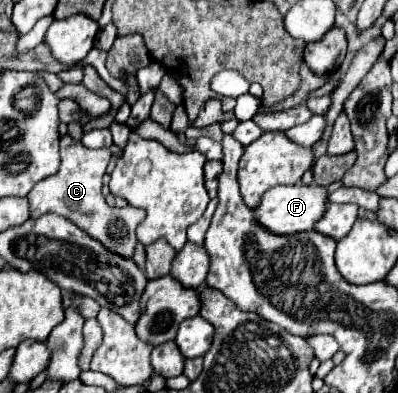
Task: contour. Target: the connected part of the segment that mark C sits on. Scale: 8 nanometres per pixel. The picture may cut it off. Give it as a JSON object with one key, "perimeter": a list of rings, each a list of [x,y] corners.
{"perimeter":[[[66,135],[60,139],[60,155],[62,155],[62,165],[58,173],[34,185],[34,189],[28,195],[30,217],[36,219],[44,213],[62,215],[70,219],[74,225],[78,225],[82,231],[86,231],[88,235],[94,235],[94,239],[100,241],[108,251],[132,259],[134,247],[138,243],[136,227],[146,213],[144,209],[136,209],[130,205],[124,209],[108,207],[102,195],[102,177],[110,161],[110,149],[88,149]]]}

